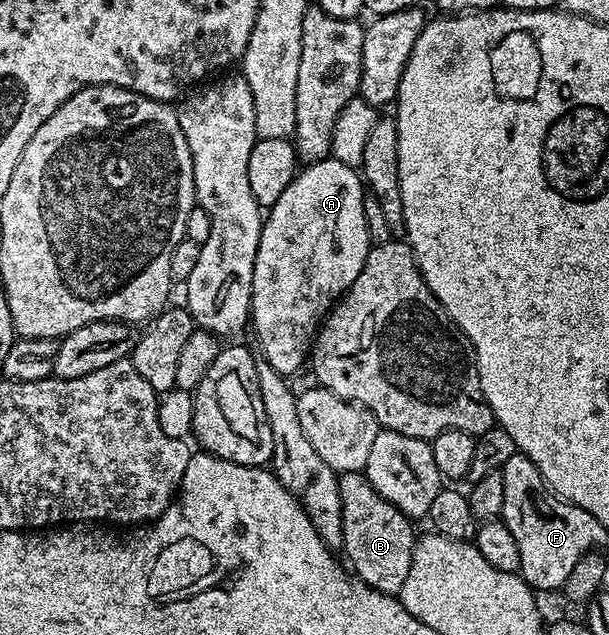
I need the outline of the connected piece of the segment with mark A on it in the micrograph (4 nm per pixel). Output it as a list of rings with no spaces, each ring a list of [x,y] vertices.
[[[329,157],[307,164],[290,185],[286,185],[282,197],[267,208],[254,261],[250,325],[256,329],[260,341],[259,354],[286,377],[292,377],[303,363],[309,362],[314,340],[329,311],[350,285],[354,285],[358,273],[362,273],[362,265],[366,265],[370,240],[364,216],[365,194],[366,187],[357,168],[342,165],[342,161]]]

